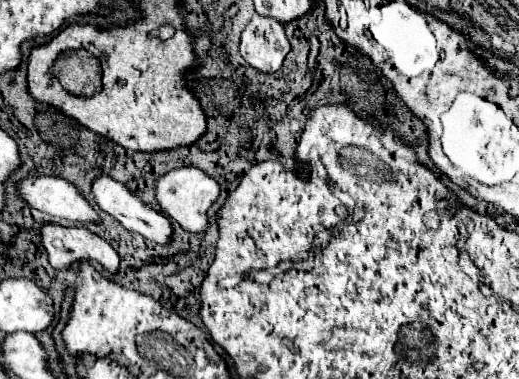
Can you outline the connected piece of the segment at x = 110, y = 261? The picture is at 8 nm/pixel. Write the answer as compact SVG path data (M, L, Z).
M42 226L42 244L50 256L50 264L56 270L68 270L72 262L100 262L104 270L116 274L120 266L118 252L98 234L78 226Z

